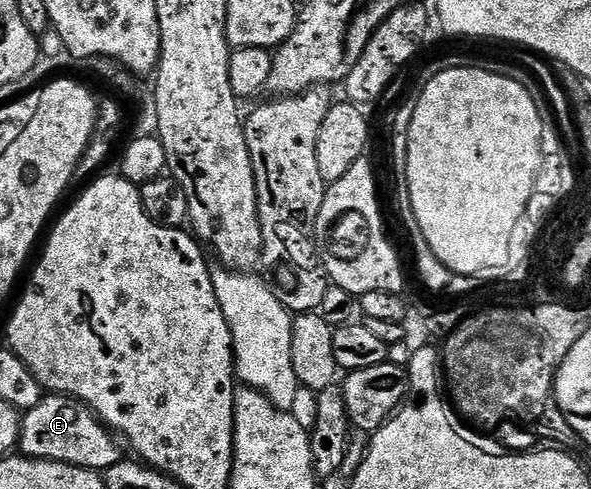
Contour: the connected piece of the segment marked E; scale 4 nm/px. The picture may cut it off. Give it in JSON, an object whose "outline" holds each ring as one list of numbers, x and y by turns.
{"outline":[[50,393,35,408,24,411,19,450,24,457,66,462,79,468,104,472,123,460,122,443,83,402,72,396]]}

